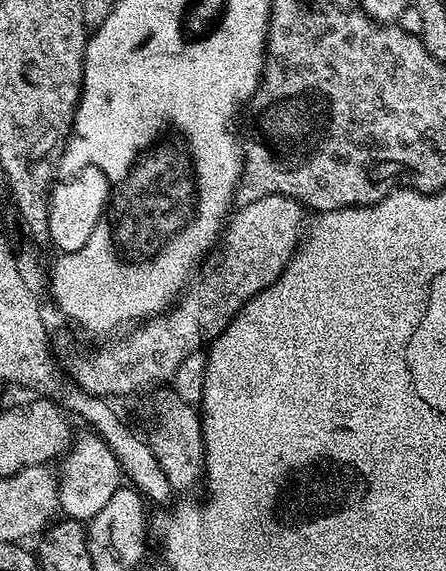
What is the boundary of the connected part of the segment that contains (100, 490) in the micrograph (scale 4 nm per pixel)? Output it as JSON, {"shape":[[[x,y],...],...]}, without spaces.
{"shape":[[[84,432],[79,439],[73,441],[70,451],[65,453],[61,459],[61,470],[58,470],[58,502],[61,513],[71,520],[79,522],[88,522],[90,519],[104,510],[104,505],[112,498],[112,495],[122,486],[122,470],[119,466],[118,459],[112,454],[111,448],[95,433]]]}

